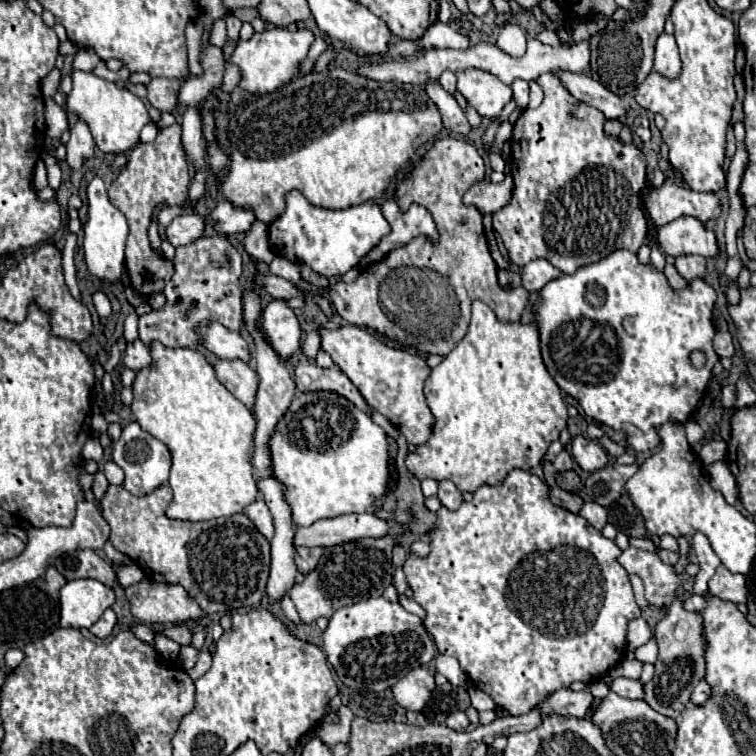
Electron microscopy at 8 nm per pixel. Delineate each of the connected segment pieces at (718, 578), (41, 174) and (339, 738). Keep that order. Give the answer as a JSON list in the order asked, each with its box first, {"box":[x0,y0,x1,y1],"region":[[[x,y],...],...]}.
[{"box":[709,564,747,604],"region":[[[723,564],[715,570],[713,578],[709,580],[709,592],[721,600],[729,600],[733,604],[745,604],[747,600],[747,586],[743,574],[729,572]]]},{"box":[32,160,47,191],"region":[[[43,160],[37,162],[37,168],[34,170],[34,175],[32,178],[32,186],[36,191],[43,190],[47,188],[47,170],[45,170],[45,164]]]},{"box":[317,706,353,748],"region":[[[341,706],[339,722],[337,724],[321,724],[317,728],[317,738],[323,738],[323,742],[327,742],[327,746],[331,746],[331,748],[339,742],[347,742],[351,720],[353,720],[353,712],[347,706]]]}]

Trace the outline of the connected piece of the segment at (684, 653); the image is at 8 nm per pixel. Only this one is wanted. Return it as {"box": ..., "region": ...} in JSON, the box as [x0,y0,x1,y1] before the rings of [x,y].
{"box":[643,586,705,718],"region":[[[683,586],[677,590],[675,602],[671,602],[667,616],[655,626],[655,642],[659,646],[659,658],[655,662],[655,676],[651,682],[643,686],[643,700],[659,714],[677,718],[679,712],[689,704],[691,690],[697,686],[699,680],[705,676],[705,658],[703,658],[703,622],[701,616],[695,612],[687,612],[681,606]]]}

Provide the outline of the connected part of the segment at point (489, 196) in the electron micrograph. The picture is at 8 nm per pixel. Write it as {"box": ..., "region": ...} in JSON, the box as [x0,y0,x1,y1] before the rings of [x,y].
{"box":[465,174,511,214],"region":[[[505,174],[505,180],[499,184],[493,184],[489,180],[483,180],[481,184],[473,186],[465,196],[465,204],[475,204],[483,214],[495,214],[495,210],[501,210],[511,200],[511,174]]]}

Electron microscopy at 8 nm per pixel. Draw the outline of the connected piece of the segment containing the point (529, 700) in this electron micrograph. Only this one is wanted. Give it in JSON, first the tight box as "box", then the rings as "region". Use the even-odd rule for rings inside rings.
{"box":[403,470,641,716],"region":[[[511,470],[501,486],[497,488],[481,486],[473,494],[473,500],[463,502],[459,510],[451,512],[447,508],[441,508],[437,512],[437,528],[429,532],[431,534],[431,554],[427,558],[417,558],[409,554],[403,566],[407,582],[413,590],[415,602],[427,612],[427,618],[423,624],[427,632],[433,636],[439,652],[457,658],[461,664],[461,670],[473,680],[473,684],[481,688],[485,694],[489,694],[497,706],[505,708],[513,716],[527,714],[533,706],[543,702],[547,694],[567,688],[571,682],[577,682],[577,680],[595,682],[607,676],[607,672],[613,666],[617,666],[625,656],[625,632],[627,632],[629,620],[641,616],[641,608],[635,602],[627,572],[617,562],[617,556],[621,554],[621,550],[615,546],[615,542],[607,540],[585,518],[551,504],[547,494],[549,494],[549,486],[539,476],[525,472],[525,470]]]}

